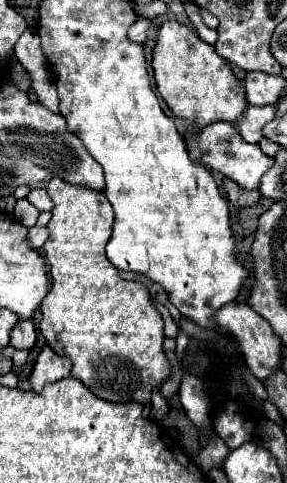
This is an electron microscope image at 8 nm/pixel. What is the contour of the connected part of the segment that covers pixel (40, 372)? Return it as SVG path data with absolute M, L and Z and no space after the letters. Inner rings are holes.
M46 345L38 359L36 359L36 365L32 369L32 375L30 375L30 385L34 391L42 391L44 385L48 383L56 383L58 379L64 379L68 377L72 371L72 363L68 357L64 355L58 355L50 345Z

